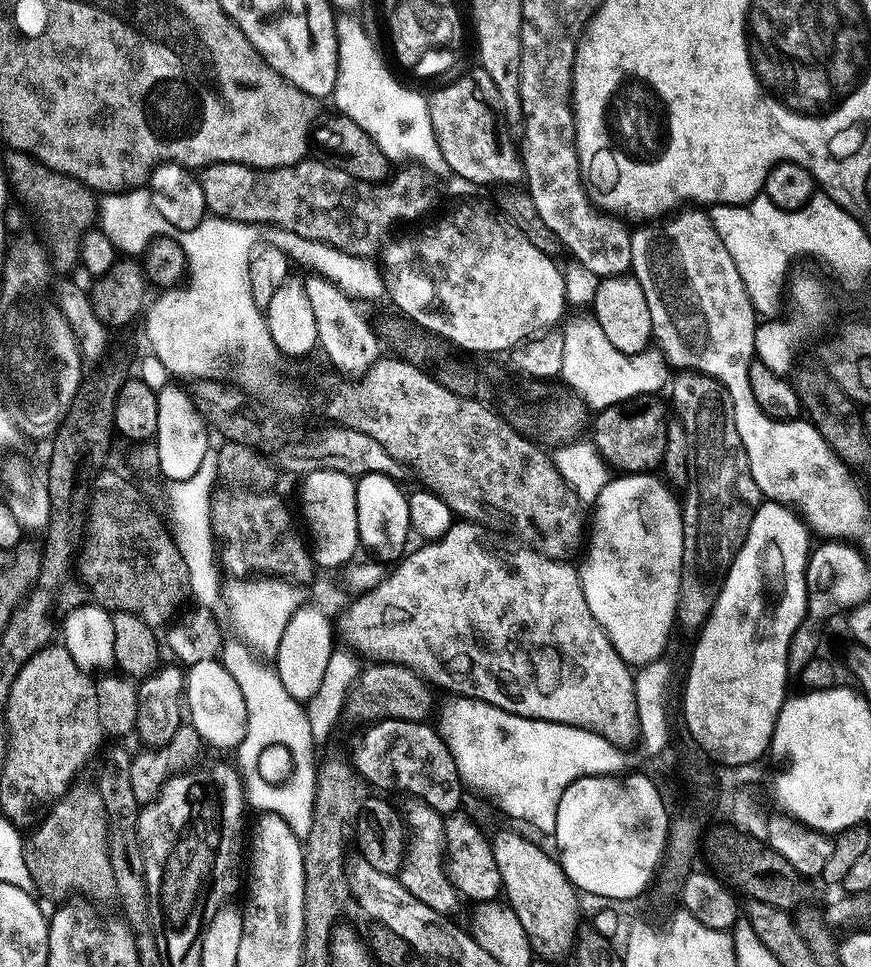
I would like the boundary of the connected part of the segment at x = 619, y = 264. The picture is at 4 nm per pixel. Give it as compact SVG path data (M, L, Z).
M518 116L518 150L519 150L519 160L523 165L523 179L528 179L528 190L526 190L527 195L532 198L533 204L536 207L536 212L541 216L542 221L546 222L546 226L550 230L554 230L555 234L558 234L558 238L564 243L565 249L572 254L573 258L581 264L588 272L593 272L596 275L596 278L619 276L621 274L627 273L631 269L631 236L629 226L623 224L621 217L619 215L613 214L608 210L601 210L594 203L591 196L588 194L587 188L584 187L584 179L580 177L580 159L578 154L574 150L535 150L527 145L528 143L528 116Z

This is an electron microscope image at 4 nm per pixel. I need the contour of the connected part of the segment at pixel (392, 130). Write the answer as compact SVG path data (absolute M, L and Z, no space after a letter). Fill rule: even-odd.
M395 71L388 72L344 72L334 82L330 97L331 103L340 104L339 111L346 114L347 119L355 120L359 128L374 126L380 128L376 136L380 136L379 151L388 152L392 160L400 162L416 162L420 156L428 156L428 128L434 128L428 120L428 96L416 100L421 91L412 86L412 96L408 96L405 81L396 80Z

